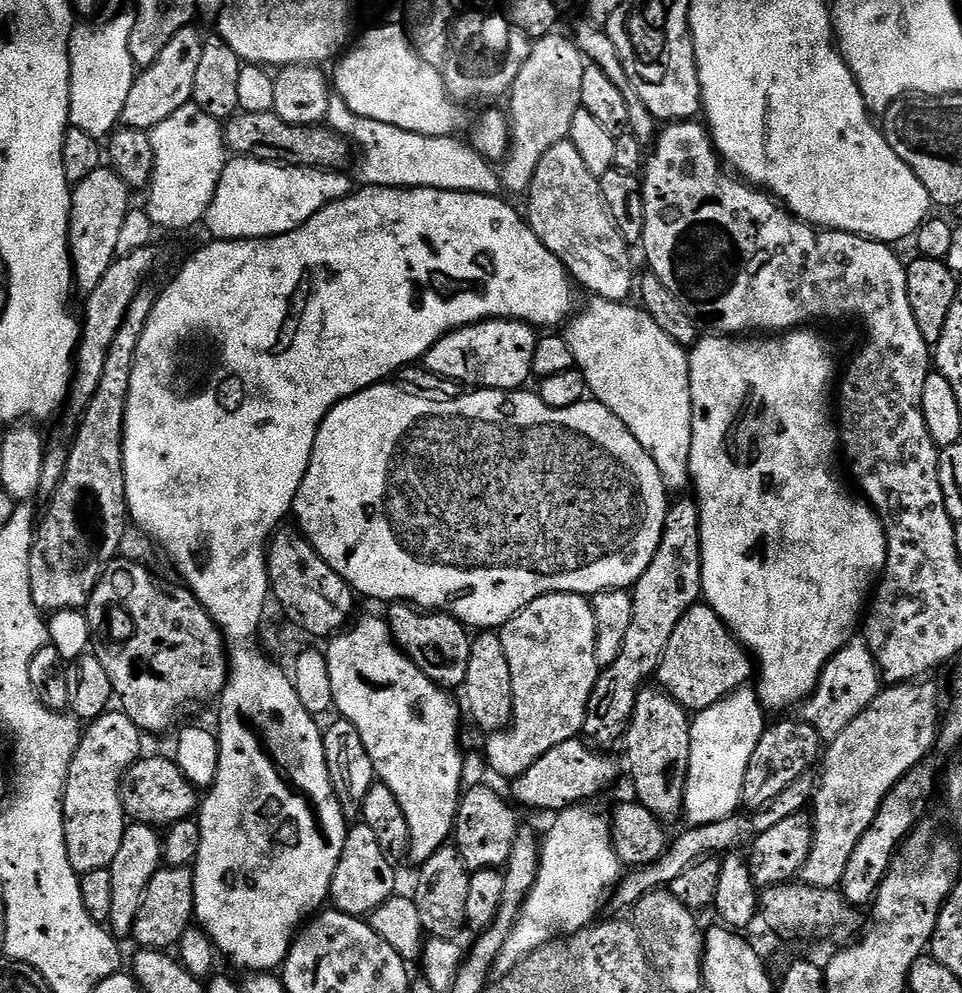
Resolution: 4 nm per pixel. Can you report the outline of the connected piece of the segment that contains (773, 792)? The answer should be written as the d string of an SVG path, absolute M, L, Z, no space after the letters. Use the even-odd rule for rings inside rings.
M793 718L781 724L769 723L764 729L758 746L754 746L754 755L750 757L750 766L746 766L746 782L742 782L741 805L745 809L755 810L774 802L786 786L794 782L794 778L809 771L821 759L822 741L818 730L805 720ZM816 760L816 761L815 761Z

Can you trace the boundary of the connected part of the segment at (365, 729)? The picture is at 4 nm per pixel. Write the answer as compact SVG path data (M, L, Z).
M362 616L327 641L330 690L334 690L332 702L335 711L343 719L354 722L354 730L362 734L362 746L366 746L366 754L370 754L376 780L394 790L394 798L398 798L398 806L402 806L402 814L406 814L406 822L410 826L407 855L412 856L416 866L423 866L454 836L465 761L462 752L460 756L460 732L456 729L462 708L458 700L456 705L451 691L439 688L433 680L426 678L426 674L422 674L422 670L418 670L418 666L414 666L412 659L393 640L387 619Z

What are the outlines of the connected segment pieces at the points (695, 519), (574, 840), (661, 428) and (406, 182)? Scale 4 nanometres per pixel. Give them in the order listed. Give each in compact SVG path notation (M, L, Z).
M676 498L669 503L658 550L654 558L650 558L650 566L646 566L642 578L638 578L630 589L634 619L622 642L622 654L618 654L610 666L601 668L600 677L590 694L583 735L593 745L608 746L604 744L612 744L619 736L621 739L625 735L638 694L655 677L662 654L666 654L666 646L670 646L674 629L678 627L678 622L682 622L682 614L686 614L686 610L701 599L700 505L692 498L680 499L684 498Z
M581 802L572 805L571 808L565 808L563 812L555 813L553 820L556 821L549 826L548 833L542 836L538 878L520 910L520 916L512 927L512 933L509 934L507 942L500 951L500 957L496 959L494 968L497 973L509 972L517 961L525 960L530 953L541 948L543 944L549 944L551 940L558 940L561 936L569 936L587 928L601 915L600 907L606 904L606 897L620 883L622 865L612 845L609 817L599 816L594 809L588 807L592 806Z
M599 298L589 299L589 304L584 309L581 307L575 313L574 319L571 321L572 329L566 332L566 339L570 350L576 359L576 367L584 376L584 380L588 384L588 392L599 402L604 404L612 411L618 419L625 424L630 430L630 434L634 434L634 438L638 438L638 442L642 442L642 446L646 450L646 454L650 454L650 458L654 458L654 462L658 466L658 474L662 474L662 482L669 493L680 494L685 487L690 484L688 467L690 466L690 442L692 441L692 403L690 402L690 370L688 369L688 352L685 345L674 342L674 338L669 338L658 325L650 318L650 314L646 314L644 309L639 306L633 306L628 302L613 302L611 300L601 300Z
M333 95L328 106L326 124L340 136L346 137L358 149L361 185L374 188L437 188L443 192L473 192L483 196L494 196L501 191L499 171L485 156L481 156L471 143L464 141L463 144L462 141L456 140L460 138L423 136L410 130L398 130L398 126L390 126L386 122L374 122L370 118L362 118L354 114L354 110L350 110L350 106L346 106L346 102L338 95Z

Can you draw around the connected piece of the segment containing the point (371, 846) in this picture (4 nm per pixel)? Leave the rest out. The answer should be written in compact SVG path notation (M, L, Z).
M363 822L351 825L346 834L346 846L342 846L342 858L338 858L338 870L334 870L330 900L335 911L345 912L361 918L371 917L372 912L382 902L397 895L396 868L388 853L378 846L378 838L370 826Z

